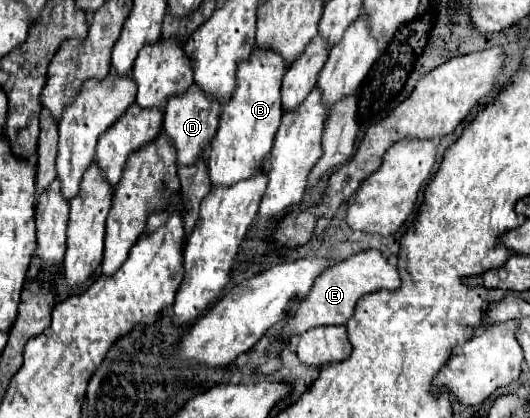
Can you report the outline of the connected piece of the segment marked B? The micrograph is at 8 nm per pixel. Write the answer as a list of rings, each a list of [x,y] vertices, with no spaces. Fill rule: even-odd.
[[[253,48],[251,56],[239,62],[235,72],[235,90],[223,106],[219,128],[211,140],[209,150],[209,176],[211,184],[231,186],[239,180],[251,178],[273,146],[275,132],[281,122],[281,78],[285,74],[285,60],[271,48]]]

